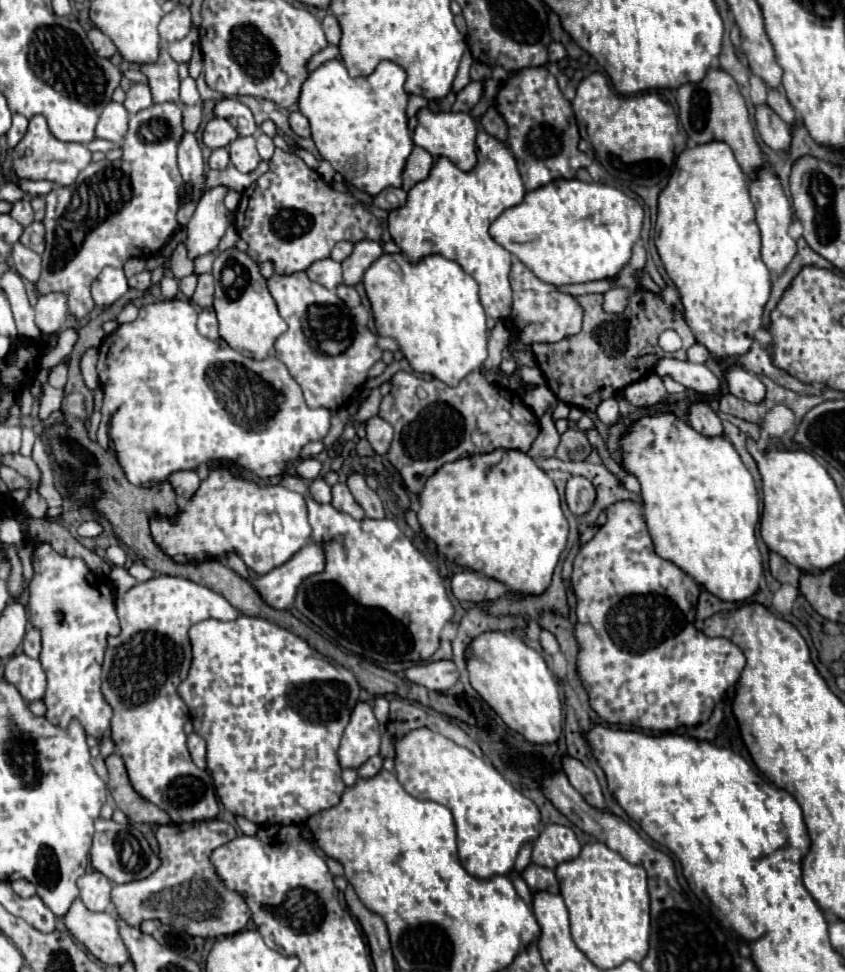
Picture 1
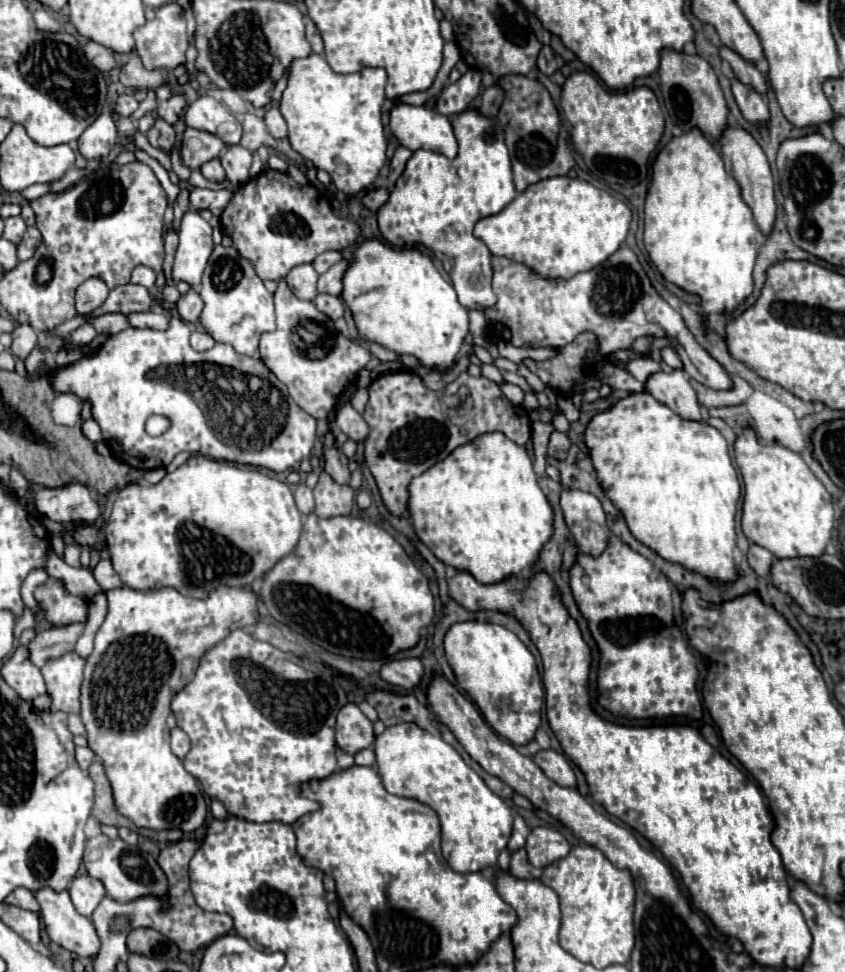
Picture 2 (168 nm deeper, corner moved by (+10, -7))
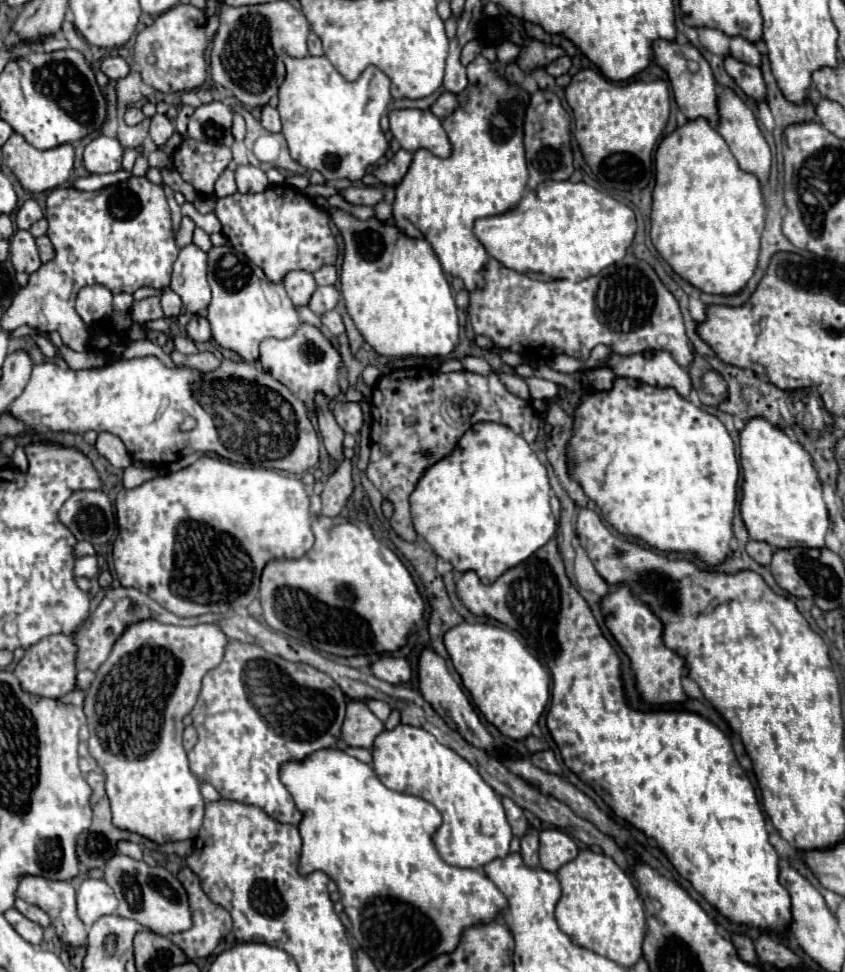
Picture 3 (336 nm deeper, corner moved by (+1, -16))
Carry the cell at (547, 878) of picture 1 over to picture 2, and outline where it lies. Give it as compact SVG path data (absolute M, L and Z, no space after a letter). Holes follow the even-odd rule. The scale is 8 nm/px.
M520 849L520 851L512 853L512 859L510 859L510 875L516 877L516 879L540 879L542 869L532 867L528 863L526 849Z

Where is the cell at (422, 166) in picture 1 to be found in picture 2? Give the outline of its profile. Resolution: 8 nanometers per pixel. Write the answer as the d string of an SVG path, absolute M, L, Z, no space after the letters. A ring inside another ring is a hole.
M398 147L398 149L396 149L396 153L394 153L392 161L390 161L388 191L394 191L396 181L398 181L398 177L402 175L402 171L404 171L404 167L406 167L406 163L408 163L408 159L410 159L410 157L412 157L412 151L410 151L410 149L406 149L406 147Z

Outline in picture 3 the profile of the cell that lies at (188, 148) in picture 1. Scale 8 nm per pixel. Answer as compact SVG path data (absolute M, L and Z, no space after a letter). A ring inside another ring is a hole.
M155 114L155 116L151 118L149 134L151 134L151 138L153 138L153 142L155 142L157 146L165 144L167 138L169 138L173 132L175 132L175 126L169 122L169 118L167 118L165 114Z

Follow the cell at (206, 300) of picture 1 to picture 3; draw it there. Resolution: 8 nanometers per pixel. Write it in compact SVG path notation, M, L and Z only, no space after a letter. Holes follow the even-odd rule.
M199 316L199 318L193 318L189 324L187 324L187 334L191 340L195 342L207 342L211 338L211 328L209 328L209 322L207 318Z

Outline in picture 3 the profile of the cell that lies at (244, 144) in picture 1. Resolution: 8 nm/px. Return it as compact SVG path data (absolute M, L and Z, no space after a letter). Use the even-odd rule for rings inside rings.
M247 164L247 166L239 166L235 170L235 180L237 180L237 190L241 194L253 194L253 192L263 192L269 182L267 182L267 176L261 168L253 166L253 164Z

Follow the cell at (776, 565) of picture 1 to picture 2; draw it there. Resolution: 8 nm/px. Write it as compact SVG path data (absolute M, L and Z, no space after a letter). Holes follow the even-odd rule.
M750 545L748 563L760 577L770 577L770 563L774 563L774 555L770 551L766 551L764 547Z

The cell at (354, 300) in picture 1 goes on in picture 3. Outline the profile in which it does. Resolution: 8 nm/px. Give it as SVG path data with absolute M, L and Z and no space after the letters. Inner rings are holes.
M329 310L321 316L321 324L333 334L333 336L339 336L339 334L345 334L345 326L343 326L343 320L339 316L337 310Z

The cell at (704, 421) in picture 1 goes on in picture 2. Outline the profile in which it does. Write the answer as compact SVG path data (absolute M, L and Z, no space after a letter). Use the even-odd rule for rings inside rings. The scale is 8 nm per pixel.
M672 371L672 373L654 373L646 381L646 391L654 395L656 401L670 407L676 415L690 421L702 421L700 403L696 399L696 391L686 377L686 371Z

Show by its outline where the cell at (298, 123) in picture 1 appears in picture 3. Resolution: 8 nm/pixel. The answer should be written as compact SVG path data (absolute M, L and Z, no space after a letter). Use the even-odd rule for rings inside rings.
M265 104L263 108L261 108L261 126L265 128L265 130L269 130L269 132L281 132L281 120L279 120L279 112L273 108L273 106L269 106L269 104Z

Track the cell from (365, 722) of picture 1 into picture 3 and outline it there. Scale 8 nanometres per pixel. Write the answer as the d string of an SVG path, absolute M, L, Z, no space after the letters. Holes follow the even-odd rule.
M349 700L347 714L343 720L341 736L347 746L361 746L371 748L377 734L383 732L383 722L367 708L363 700Z

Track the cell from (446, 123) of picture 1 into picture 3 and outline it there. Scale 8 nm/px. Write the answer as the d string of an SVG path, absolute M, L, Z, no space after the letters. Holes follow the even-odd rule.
M397 108L391 110L387 116L391 124L391 134L401 144L401 148L409 152L425 148L439 158L451 154L451 144L441 126L441 120L431 110Z

